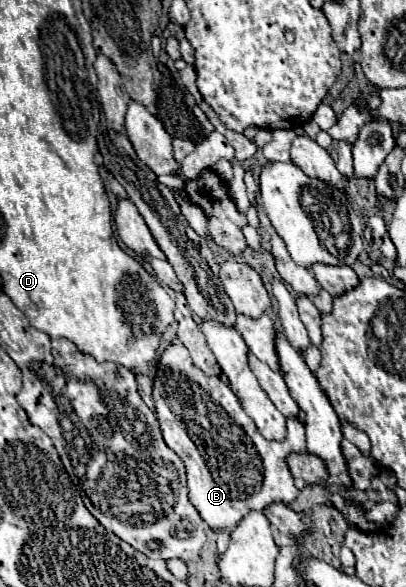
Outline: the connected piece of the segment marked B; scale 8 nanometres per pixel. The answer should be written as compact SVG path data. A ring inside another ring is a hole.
M179 339L169 343L157 363L153 401L165 443L185 463L189 499L213 531L233 531L249 511L297 499L299 489L287 465L291 451L305 451L305 427L297 417L287 439L263 439L235 393L219 377L203 375Z

